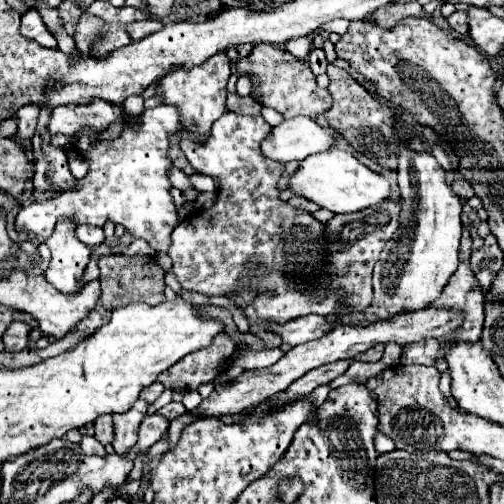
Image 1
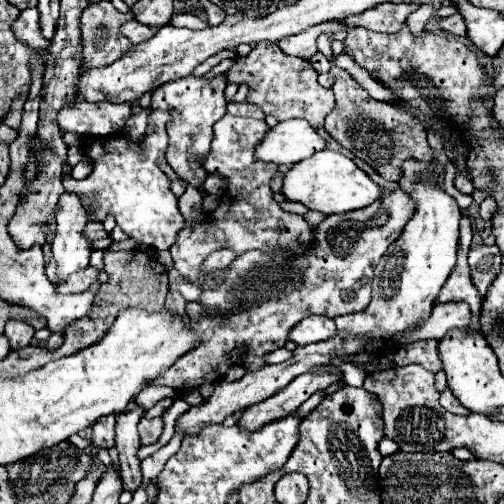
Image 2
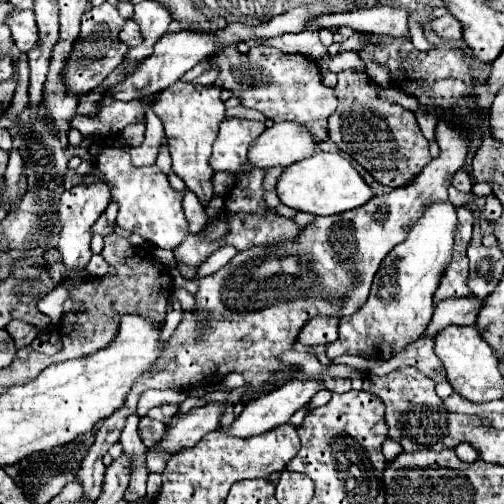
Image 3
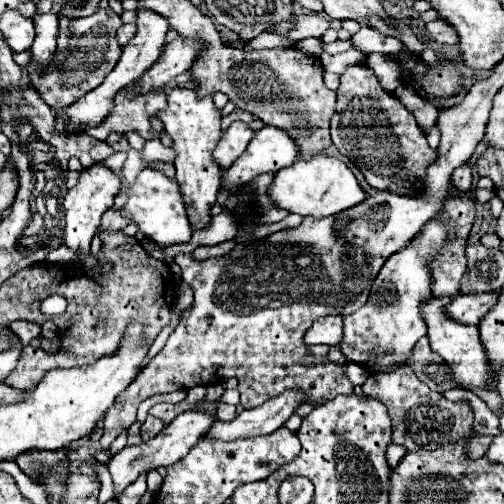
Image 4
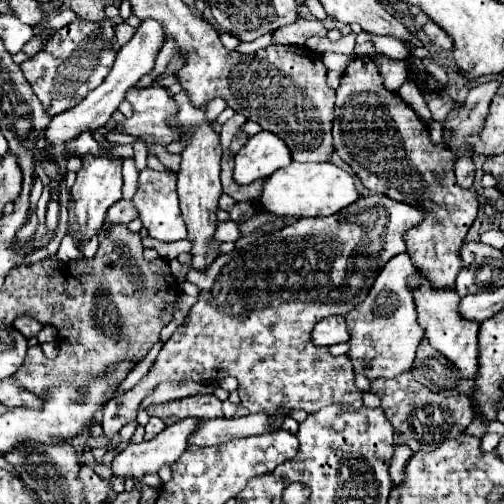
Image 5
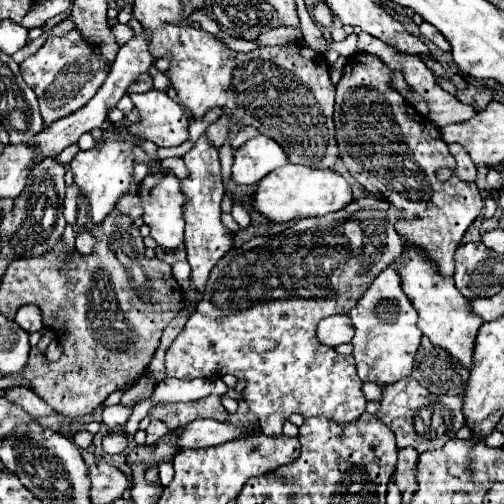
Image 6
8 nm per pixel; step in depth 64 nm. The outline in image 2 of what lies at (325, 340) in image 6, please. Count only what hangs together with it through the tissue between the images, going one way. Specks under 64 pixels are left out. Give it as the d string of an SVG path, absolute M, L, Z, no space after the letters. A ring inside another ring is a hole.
M308 316L290 332L290 340L298 346L330 340L332 336L336 336L336 324L328 316Z

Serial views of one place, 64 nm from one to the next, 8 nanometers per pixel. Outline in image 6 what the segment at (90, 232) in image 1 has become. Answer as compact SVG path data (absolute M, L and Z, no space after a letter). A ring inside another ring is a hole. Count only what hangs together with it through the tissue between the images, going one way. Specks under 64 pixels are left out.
M126 192L118 204L116 204L116 210L132 216L132 218L138 218L142 216L142 208L140 208L140 198L138 198L138 192Z

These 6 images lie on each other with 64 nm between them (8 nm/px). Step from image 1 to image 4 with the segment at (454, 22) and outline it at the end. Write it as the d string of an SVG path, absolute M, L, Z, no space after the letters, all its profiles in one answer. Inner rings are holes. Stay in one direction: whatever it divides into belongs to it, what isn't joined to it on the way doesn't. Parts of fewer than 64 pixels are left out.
M434 20L434 22L428 22L426 24L426 30L428 34L440 42L440 44L456 44L458 42L458 34L454 32L452 26L444 24L444 20Z

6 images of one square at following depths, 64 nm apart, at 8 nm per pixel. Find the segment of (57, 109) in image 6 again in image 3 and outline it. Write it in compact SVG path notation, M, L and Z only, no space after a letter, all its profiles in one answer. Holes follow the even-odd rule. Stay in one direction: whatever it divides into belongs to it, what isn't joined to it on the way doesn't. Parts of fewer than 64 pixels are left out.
M108 2L82 14L78 40L72 46L72 52L66 62L66 74L64 74L66 94L80 96L80 94L90 92L124 60L124 52L128 50L128 46L118 40L118 32L122 26L124 26L124 20L120 18L118 10L110 6Z

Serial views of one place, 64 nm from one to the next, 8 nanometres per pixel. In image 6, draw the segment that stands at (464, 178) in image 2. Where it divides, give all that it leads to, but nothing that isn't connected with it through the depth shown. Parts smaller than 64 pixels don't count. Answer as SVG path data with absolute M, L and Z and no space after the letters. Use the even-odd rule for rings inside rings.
M450 144L450 154L454 156L454 160L458 164L456 166L456 176L464 182L474 182L476 180L476 166L470 160L468 152L460 144Z

